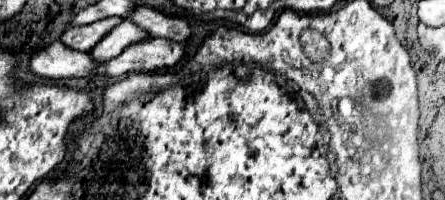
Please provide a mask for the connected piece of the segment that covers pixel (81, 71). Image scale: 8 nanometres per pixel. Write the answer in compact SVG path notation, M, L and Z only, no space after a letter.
M54 40L30 56L28 72L38 78L52 78L52 80L72 78L72 76L82 78L92 74L94 66L96 62L88 54L70 50L62 42Z

